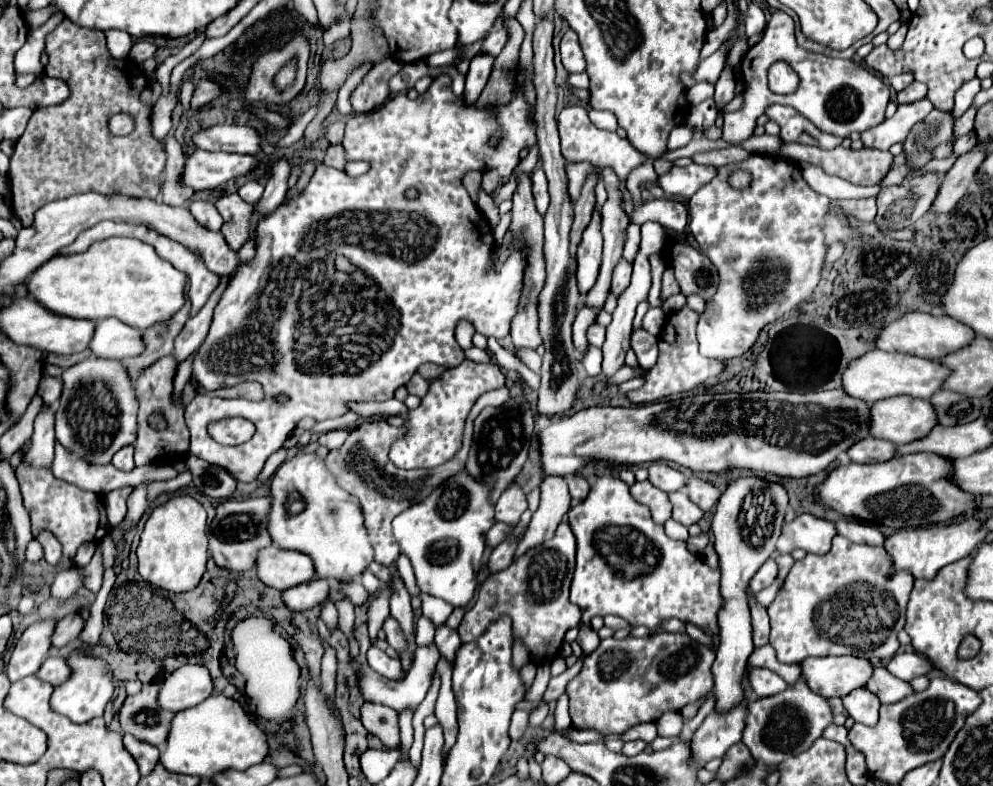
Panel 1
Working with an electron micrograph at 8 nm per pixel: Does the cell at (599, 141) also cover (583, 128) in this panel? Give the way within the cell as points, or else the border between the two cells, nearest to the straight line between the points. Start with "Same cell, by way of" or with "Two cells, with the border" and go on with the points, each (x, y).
Same cell, by way of (586, 141)

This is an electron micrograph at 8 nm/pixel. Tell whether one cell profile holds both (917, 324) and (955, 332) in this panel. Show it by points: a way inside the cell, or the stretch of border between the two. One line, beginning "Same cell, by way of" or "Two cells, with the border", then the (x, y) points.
Same cell, by way of (936, 330)

